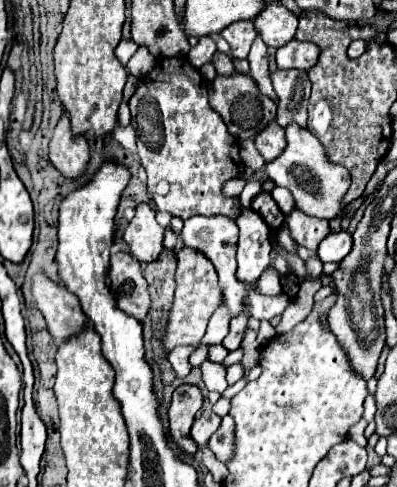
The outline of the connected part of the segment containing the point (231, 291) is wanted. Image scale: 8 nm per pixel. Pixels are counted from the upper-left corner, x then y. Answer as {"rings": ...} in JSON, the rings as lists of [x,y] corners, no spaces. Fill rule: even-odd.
{"rings":[[[194,216],[184,222],[184,244],[204,252],[210,258],[210,262],[216,266],[216,272],[220,276],[220,288],[226,296],[230,314],[234,316],[236,312],[240,312],[240,304],[244,302],[244,284],[236,280],[236,244],[238,244],[236,222],[228,220],[226,216],[210,216],[210,218]]]}

